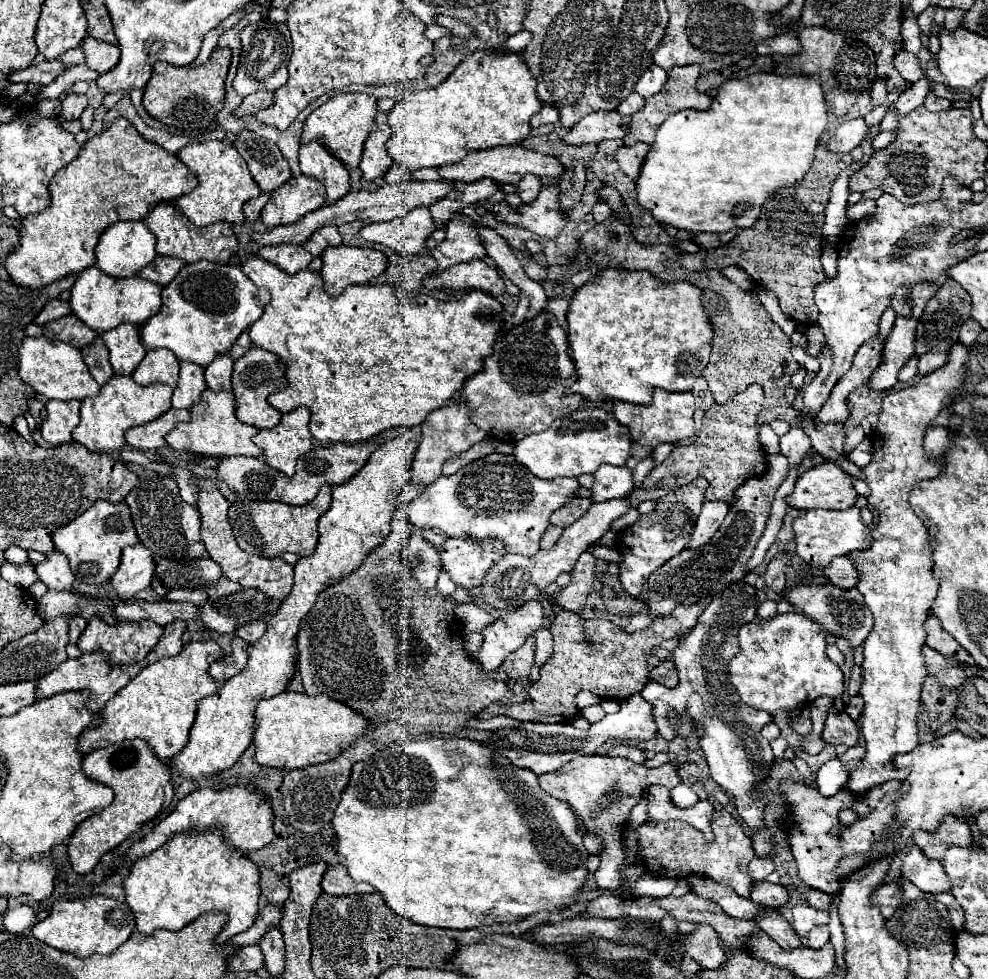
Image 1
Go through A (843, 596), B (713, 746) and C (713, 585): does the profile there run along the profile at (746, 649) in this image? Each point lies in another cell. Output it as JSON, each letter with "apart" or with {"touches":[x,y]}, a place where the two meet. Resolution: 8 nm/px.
{"A":{"touches":[811,619]},"B":{"touches":[730,679]},"C":"apart"}

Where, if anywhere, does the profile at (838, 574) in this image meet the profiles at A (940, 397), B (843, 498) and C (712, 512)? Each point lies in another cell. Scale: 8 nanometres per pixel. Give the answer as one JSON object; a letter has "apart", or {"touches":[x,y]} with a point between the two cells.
{"A":{"touches":[855,570]},"B":"apart","C":"apart"}

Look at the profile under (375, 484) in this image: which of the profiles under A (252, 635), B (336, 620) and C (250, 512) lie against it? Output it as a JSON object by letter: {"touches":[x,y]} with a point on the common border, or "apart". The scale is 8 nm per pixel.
{"A":{"touches":[263,634]},"B":{"touches":[326,587]},"C":{"touches":[317,522]}}

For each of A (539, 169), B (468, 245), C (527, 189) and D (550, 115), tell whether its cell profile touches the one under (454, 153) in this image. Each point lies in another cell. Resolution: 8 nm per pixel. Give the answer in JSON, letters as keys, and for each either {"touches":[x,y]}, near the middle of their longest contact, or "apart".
{"A":{"touches":[478,150]},"B":"apart","C":"apart","D":{"touches":[534,115]}}

